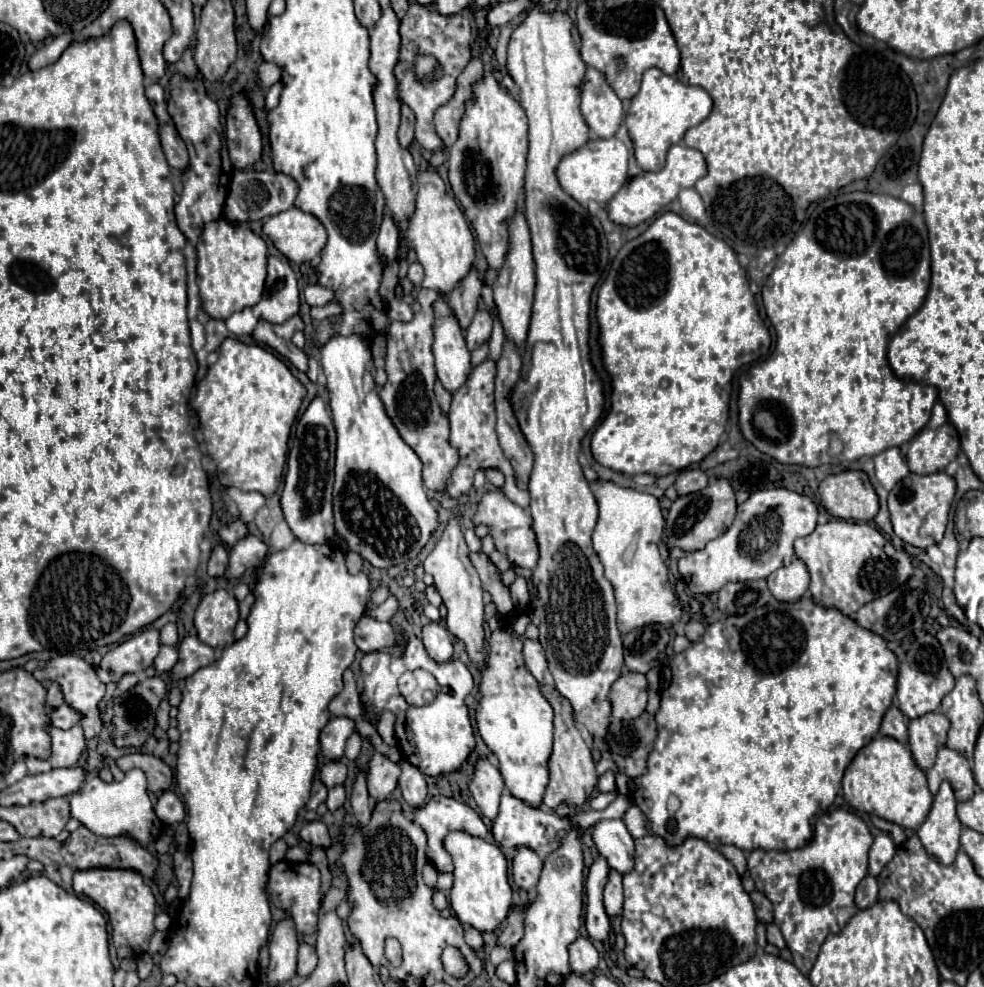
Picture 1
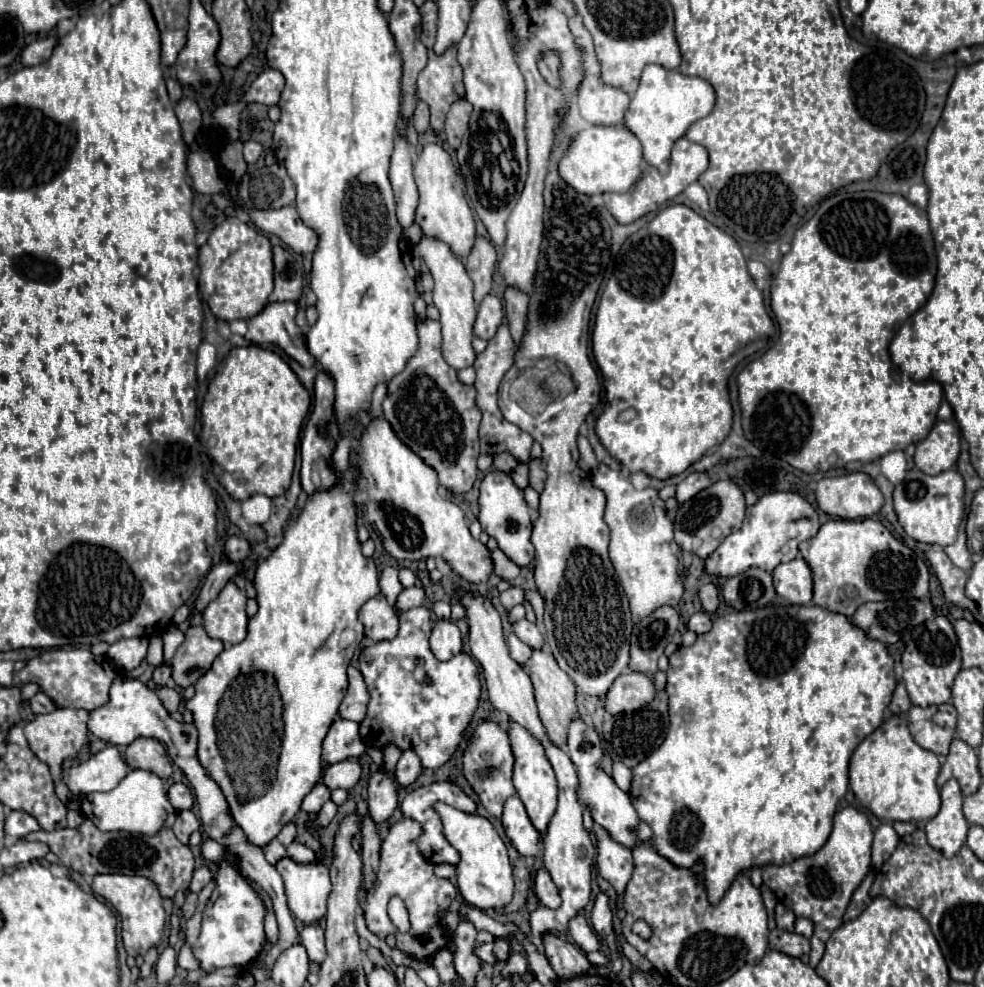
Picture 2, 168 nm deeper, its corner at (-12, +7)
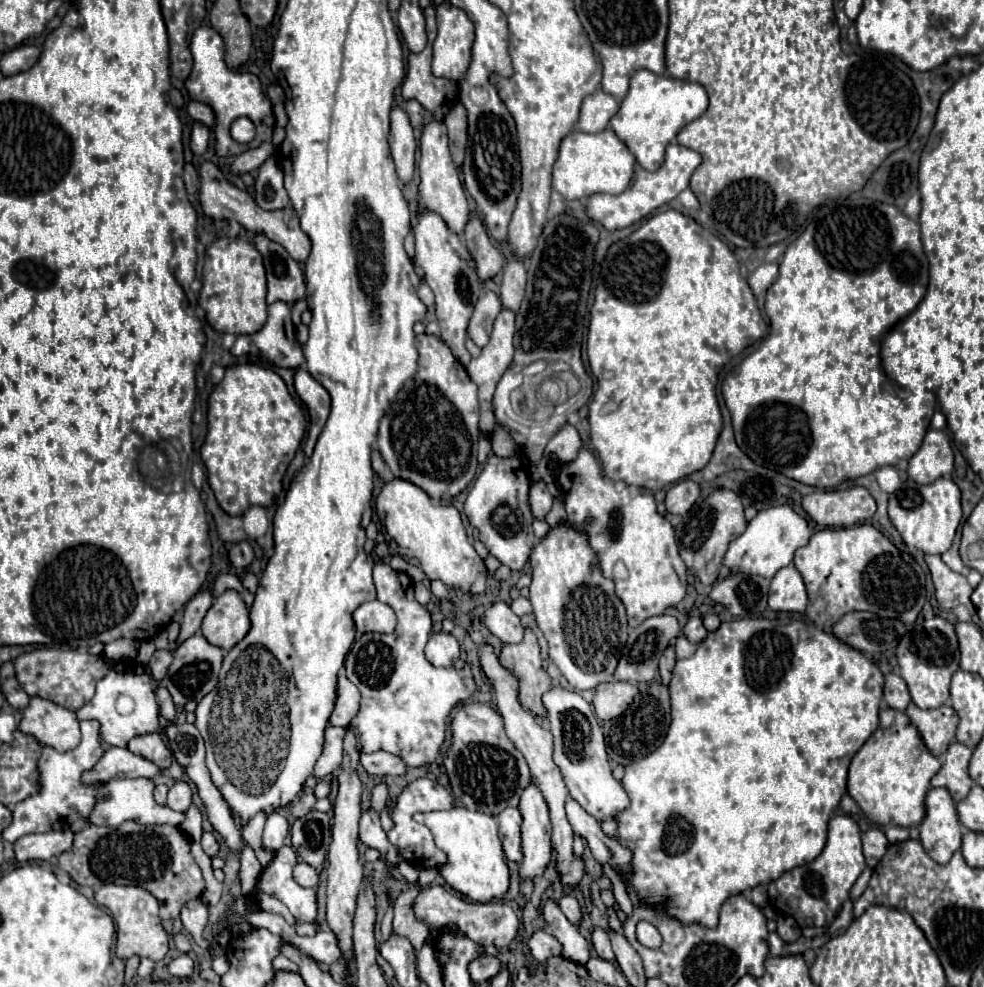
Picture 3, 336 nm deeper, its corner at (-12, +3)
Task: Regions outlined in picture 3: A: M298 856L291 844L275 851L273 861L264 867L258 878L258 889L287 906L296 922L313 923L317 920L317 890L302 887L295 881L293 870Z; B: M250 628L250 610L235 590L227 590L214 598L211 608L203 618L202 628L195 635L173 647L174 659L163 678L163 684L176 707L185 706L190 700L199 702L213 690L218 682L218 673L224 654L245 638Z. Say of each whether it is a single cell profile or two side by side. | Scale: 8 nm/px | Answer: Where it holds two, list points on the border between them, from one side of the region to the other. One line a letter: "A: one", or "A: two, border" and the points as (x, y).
A: one
B: two, border (201, 629), (201, 633), (210, 642), (219, 646), (225, 652)

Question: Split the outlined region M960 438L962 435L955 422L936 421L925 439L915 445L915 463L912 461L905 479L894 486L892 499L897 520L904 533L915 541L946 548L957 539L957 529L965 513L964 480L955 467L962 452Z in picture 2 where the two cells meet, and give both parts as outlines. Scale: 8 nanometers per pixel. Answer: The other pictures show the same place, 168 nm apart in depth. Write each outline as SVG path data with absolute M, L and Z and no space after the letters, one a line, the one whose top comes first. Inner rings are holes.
M936 421L925 439L915 445L913 467L931 476L954 468L962 452L960 438L962 435L955 422Z
M911 466L902 483L894 486L892 499L904 533L915 541L946 548L957 539L957 529L965 513L964 496L964 480L956 467L931 476Z

